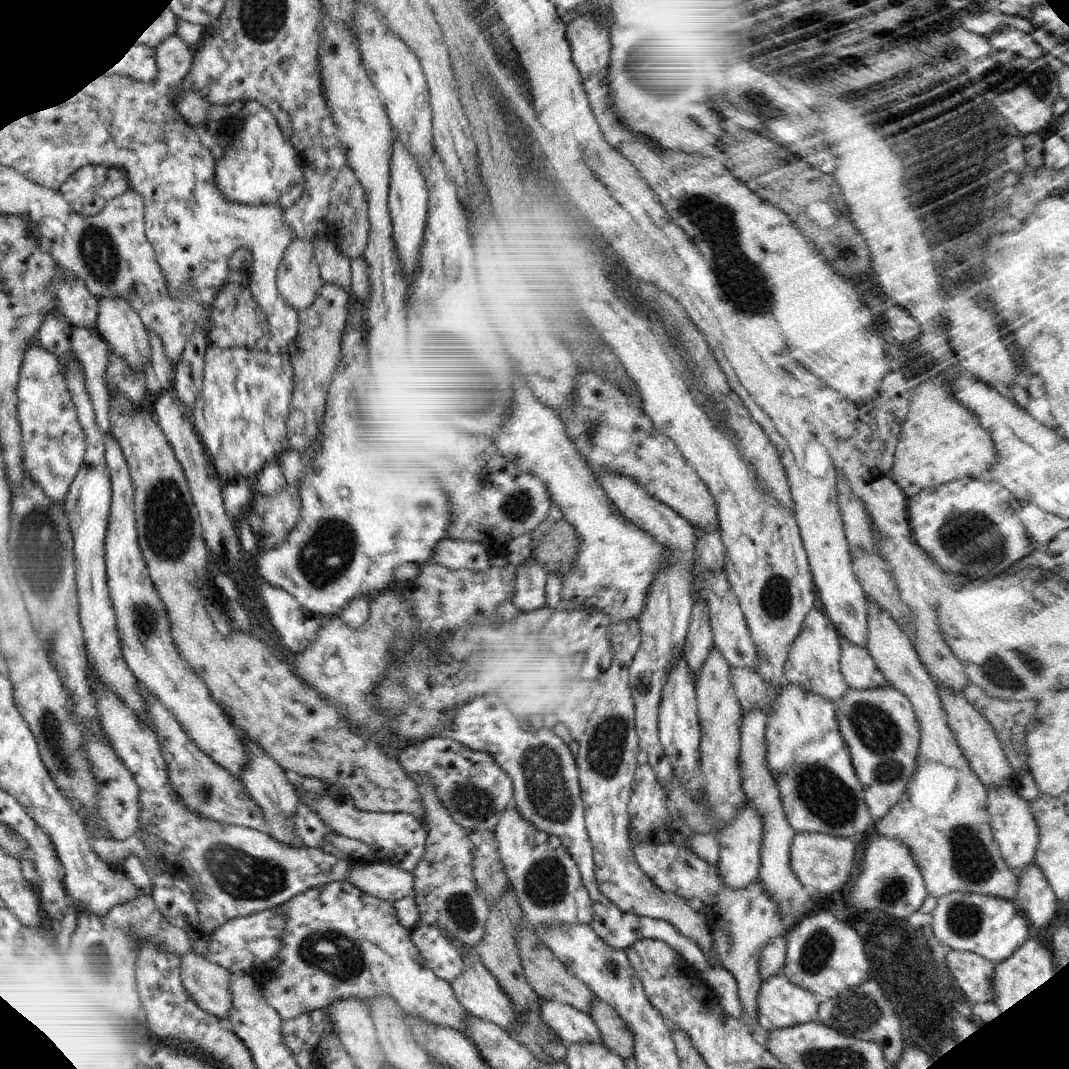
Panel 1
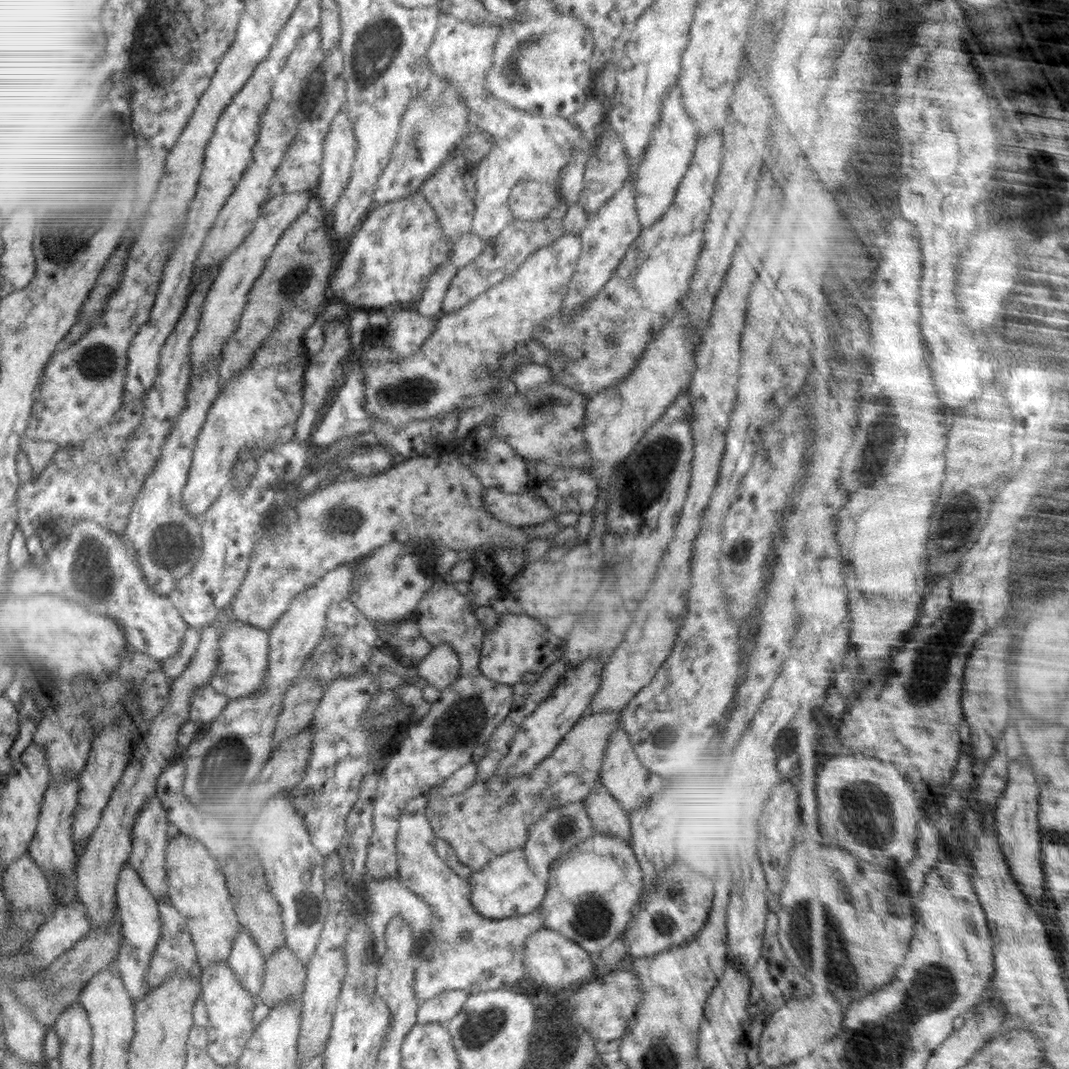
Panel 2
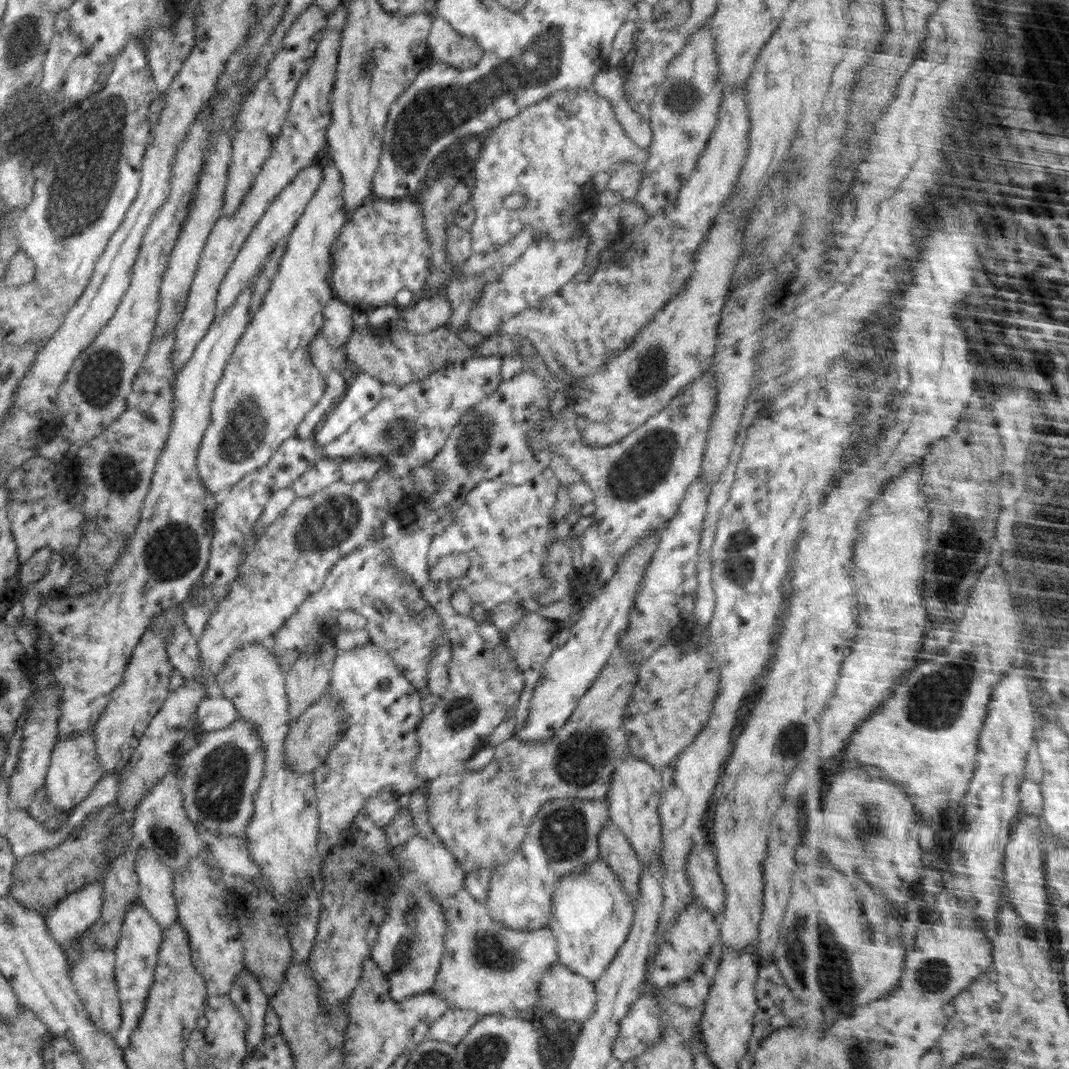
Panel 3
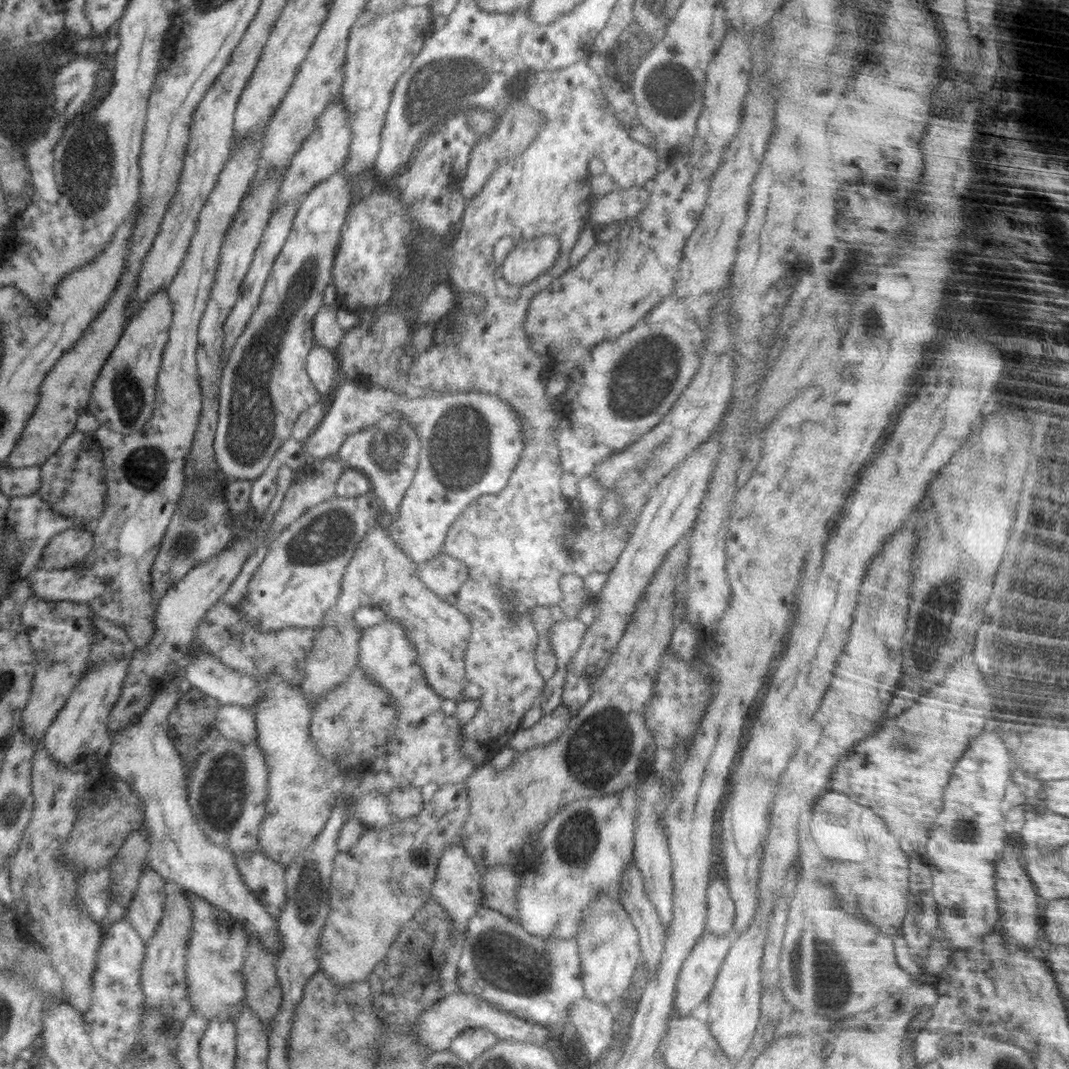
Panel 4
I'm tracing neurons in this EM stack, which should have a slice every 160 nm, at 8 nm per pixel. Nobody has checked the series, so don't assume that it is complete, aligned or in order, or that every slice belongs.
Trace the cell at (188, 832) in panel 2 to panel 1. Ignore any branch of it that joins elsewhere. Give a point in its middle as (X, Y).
(442, 954)

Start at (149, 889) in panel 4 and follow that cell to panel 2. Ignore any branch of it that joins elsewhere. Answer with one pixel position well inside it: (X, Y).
(148, 855)

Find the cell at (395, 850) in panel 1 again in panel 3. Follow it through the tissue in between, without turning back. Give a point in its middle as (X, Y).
(282, 838)

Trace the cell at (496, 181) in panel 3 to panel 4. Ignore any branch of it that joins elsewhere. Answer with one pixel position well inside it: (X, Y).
(515, 544)

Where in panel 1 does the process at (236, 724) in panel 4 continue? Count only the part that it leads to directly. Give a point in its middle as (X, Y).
(383, 880)

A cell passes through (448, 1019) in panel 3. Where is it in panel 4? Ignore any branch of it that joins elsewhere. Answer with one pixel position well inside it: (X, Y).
(468, 1046)

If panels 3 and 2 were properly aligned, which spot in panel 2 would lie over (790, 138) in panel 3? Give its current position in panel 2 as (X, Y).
(776, 132)

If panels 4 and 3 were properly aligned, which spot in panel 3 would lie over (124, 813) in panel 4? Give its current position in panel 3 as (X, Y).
(135, 818)

